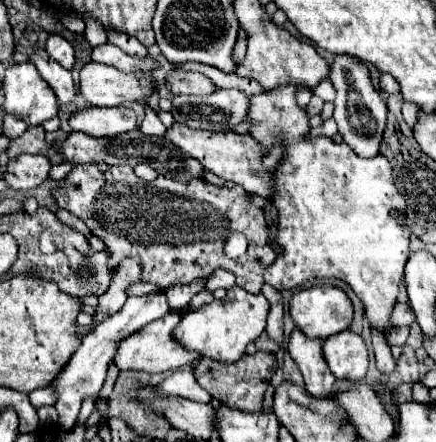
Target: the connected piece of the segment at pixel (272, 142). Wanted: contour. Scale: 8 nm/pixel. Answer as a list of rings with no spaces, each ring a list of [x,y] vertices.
[[[284,85],[284,87],[278,87],[278,89],[264,89],[262,93],[254,93],[250,97],[250,113],[246,115],[246,121],[250,123],[250,135],[260,141],[260,147],[264,151],[264,155],[268,155],[276,145],[282,145],[284,147],[284,153],[282,153],[282,159],[278,161],[278,165],[274,167],[274,173],[272,173],[272,195],[270,195],[270,201],[272,205],[278,209],[278,233],[276,233],[276,245],[280,247],[280,255],[274,259],[274,263],[264,271],[264,281],[268,285],[272,285],[274,289],[278,291],[284,291],[284,289],[294,289],[310,279],[340,279],[344,283],[350,285],[350,289],[358,295],[358,299],[364,303],[364,309],[366,309],[366,315],[368,315],[368,321],[370,325],[386,331],[390,327],[388,319],[390,319],[390,311],[396,303],[396,293],[398,293],[398,285],[400,285],[400,279],[404,275],[404,265],[408,261],[408,253],[410,253],[410,233],[404,231],[392,217],[390,217],[390,211],[392,209],[404,209],[404,197],[398,193],[398,189],[394,187],[394,179],[392,179],[392,169],[390,169],[390,163],[386,161],[386,157],[378,155],[378,157],[372,157],[372,159],[364,159],[364,157],[358,157],[346,143],[334,143],[330,137],[310,137],[310,115],[306,111],[306,107],[300,107],[296,103],[296,95],[300,89],[306,89],[302,85]]]

